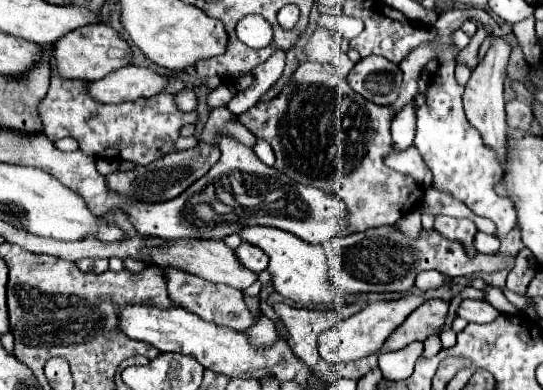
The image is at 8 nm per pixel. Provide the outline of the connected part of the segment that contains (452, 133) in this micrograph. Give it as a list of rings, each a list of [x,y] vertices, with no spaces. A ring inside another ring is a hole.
[[[455,31],[453,35],[453,45],[455,49],[453,51],[447,51],[447,53],[439,53],[437,59],[433,59],[431,63],[427,63],[427,67],[421,71],[421,77],[419,77],[419,93],[415,95],[415,107],[417,107],[417,135],[415,135],[415,147],[421,151],[425,163],[429,165],[429,169],[433,171],[433,185],[437,189],[443,189],[443,191],[449,191],[453,193],[459,201],[463,201],[475,215],[479,217],[487,217],[491,219],[495,225],[497,225],[497,235],[505,235],[511,231],[511,217],[515,217],[515,209],[511,205],[509,199],[503,199],[499,197],[493,187],[495,183],[501,179],[501,167],[495,159],[495,153],[483,145],[481,141],[481,135],[475,127],[469,125],[469,121],[465,119],[465,113],[463,113],[463,103],[461,103],[461,95],[463,95],[463,89],[457,85],[455,77],[453,77],[453,71],[455,71],[455,55],[467,47],[471,41],[469,35],[465,35],[463,31]]]

